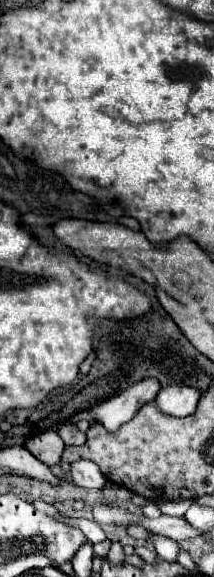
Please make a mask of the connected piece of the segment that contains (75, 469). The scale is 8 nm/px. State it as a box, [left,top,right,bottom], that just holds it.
[70,461,106,487]

